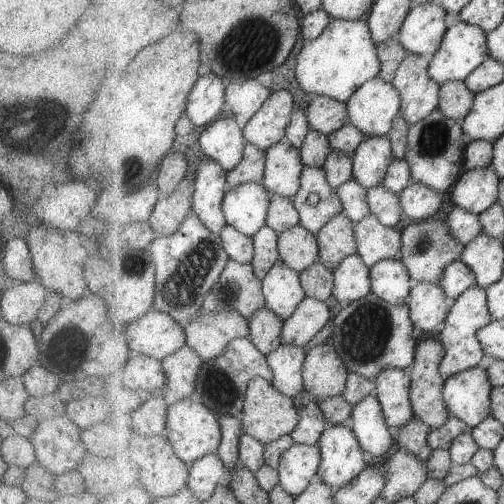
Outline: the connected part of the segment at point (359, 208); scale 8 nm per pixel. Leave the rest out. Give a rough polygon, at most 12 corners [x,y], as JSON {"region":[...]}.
{"region":[[355,179],[342,184],[338,195],[343,215],[354,223],[372,214],[368,189]]}

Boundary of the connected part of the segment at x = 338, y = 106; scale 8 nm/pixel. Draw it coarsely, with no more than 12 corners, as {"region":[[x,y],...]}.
{"region":[[315,95],[311,128],[331,136],[349,125],[346,102]]}

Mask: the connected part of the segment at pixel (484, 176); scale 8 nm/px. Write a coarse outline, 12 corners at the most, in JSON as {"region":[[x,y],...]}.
{"region":[[492,166],[464,170],[453,186],[455,205],[483,214],[500,199]]}

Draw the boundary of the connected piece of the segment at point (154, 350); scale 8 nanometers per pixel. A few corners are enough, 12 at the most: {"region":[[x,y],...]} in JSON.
{"region":[[153,310],[126,325],[135,354],[162,360],[186,344],[186,327]]}

